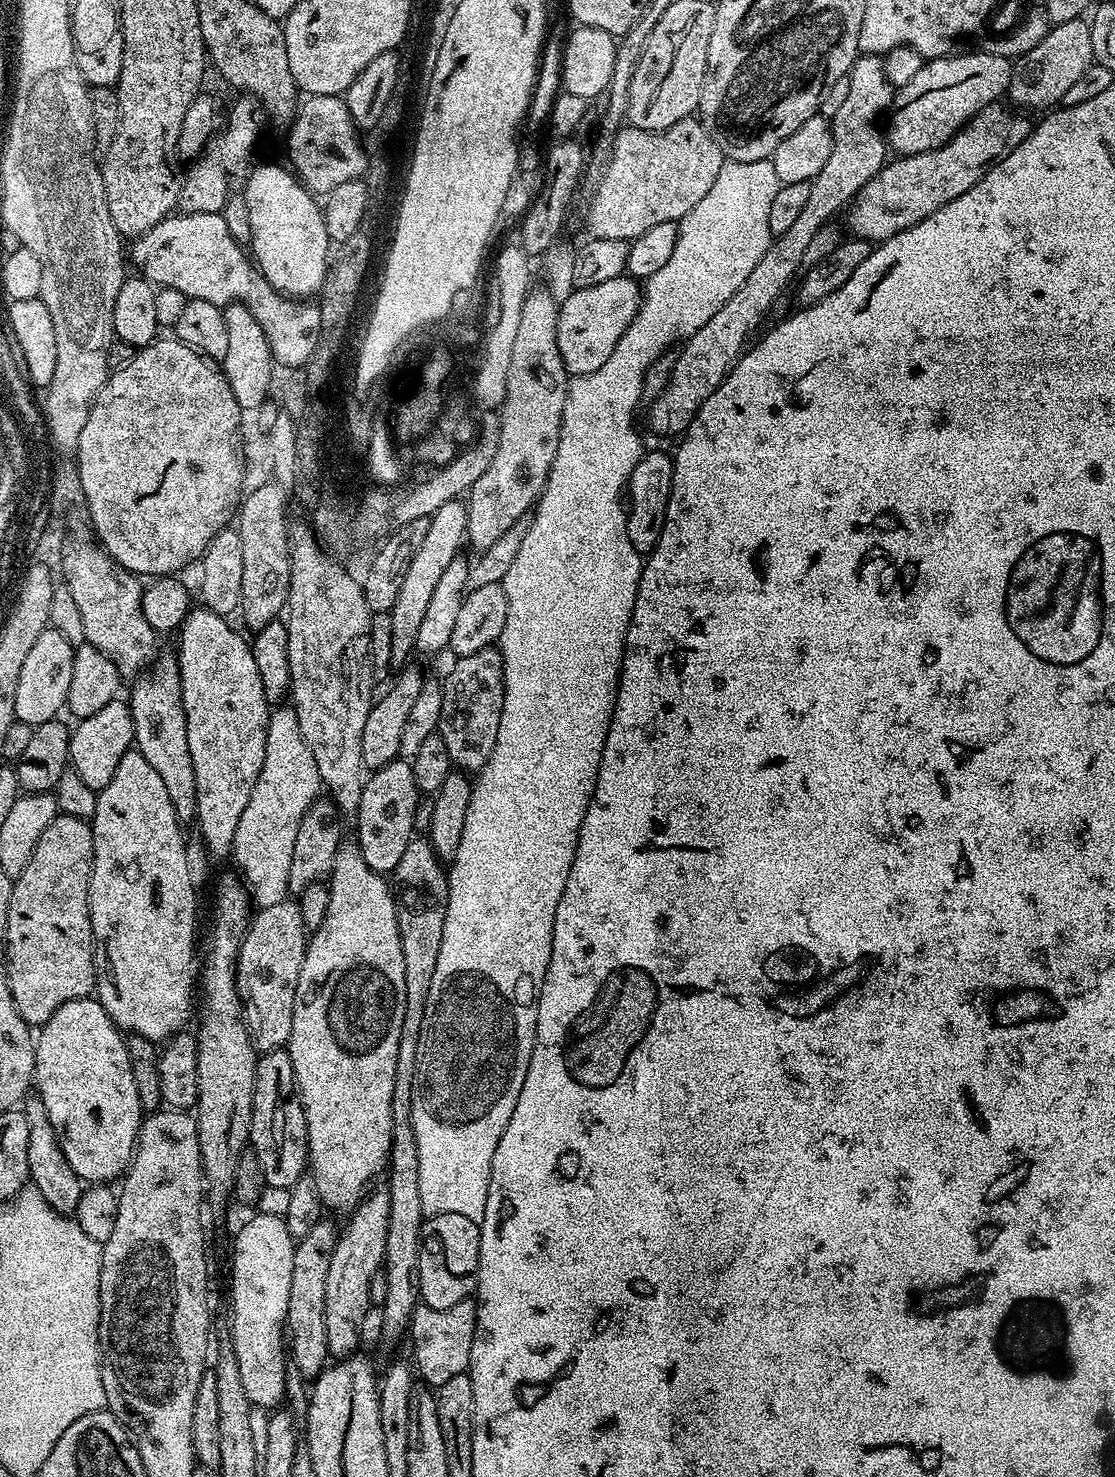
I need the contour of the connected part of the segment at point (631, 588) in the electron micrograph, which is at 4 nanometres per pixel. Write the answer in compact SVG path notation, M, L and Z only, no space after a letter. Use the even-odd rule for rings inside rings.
M771 159L758 162L728 160L724 163L722 170L718 170L718 178L714 186L710 186L710 191L706 193L706 198L702 198L702 202L698 202L698 206L694 206L694 210L690 210L690 214L686 214L683 220L679 221L680 233L678 242L674 246L674 254L670 254L666 266L662 266L658 274L649 276L643 285L640 308L630 322L626 334L618 338L618 346L614 346L614 354L606 358L606 366L602 366L589 376L573 379L568 389L568 397L564 403L564 417L560 423L560 441L552 469L548 480L544 483L540 499L536 501L534 511L528 520L526 538L522 538L522 546L518 546L518 558L514 558L503 583L506 590L506 626L502 626L498 647L504 663L504 701L502 702L502 718L498 722L498 742L494 742L494 750L486 766L475 777L470 810L466 810L466 826L462 830L462 842L458 842L456 856L450 861L450 867L447 869L448 909L446 910L446 926L442 926L442 950L438 950L438 966L434 969L434 982L430 982L430 994L426 998L426 1010L418 1034L418 1058L412 1091L412 1121L414 1122L414 1138L418 1142L418 1191L422 1194L422 1210L425 1217L438 1214L462 1214L477 1222L484 1219L494 1150L498 1150L498 1142L514 1114L515 1104L518 1103L518 1094L522 1094L522 1082L526 1082L526 1070L530 1066L530 1058L536 1041L536 1019L538 1018L536 1003L540 997L540 987L546 978L546 970L550 962L554 914L566 890L566 878L574 862L582 818L586 818L586 810L594 794L594 786L602 762L602 750L606 746L606 734L610 730L610 722L616 705L616 688L620 685L620 663L624 657L626 630L630 626L634 598L638 594L642 556L634 550L634 546L630 546L630 538L626 534L628 517L625 505L623 503L620 505L620 492L622 496L622 489L627 485L630 474L634 466L638 466L642 455L640 436L636 433L635 426L632 425L632 411L635 410L636 403L641 403L640 391L643 379L646 378L647 368L660 354L677 342L687 340L699 328L706 326L706 322L710 322L710 318L714 318L714 314L718 314L718 310L722 310L722 306L730 302L734 290L738 290L738 286L746 282L750 270L754 270L754 266L762 262L762 254L766 254L766 250L774 239L768 225L768 215L770 202L774 202L774 194L778 194L780 185L778 174L774 174Z

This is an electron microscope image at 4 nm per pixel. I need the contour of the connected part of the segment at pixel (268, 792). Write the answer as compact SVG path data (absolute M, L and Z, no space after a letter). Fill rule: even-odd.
M277 707L269 715L262 774L258 774L250 802L246 802L238 830L234 830L231 859L236 860L240 867L239 875L257 909L289 899L290 860L293 857L298 826L322 792L318 764L303 740L298 718L291 707L284 707Z

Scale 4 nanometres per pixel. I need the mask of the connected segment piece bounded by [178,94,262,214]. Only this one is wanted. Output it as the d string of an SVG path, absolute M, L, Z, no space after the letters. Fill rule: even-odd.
M241 95L241 100L232 104L228 117L223 117L222 127L208 141L203 152L191 161L192 168L183 173L180 181L180 199L178 208L181 213L190 214L214 214L223 213L224 203L228 201L230 189L228 183L232 176L243 177L249 171L253 163L252 151L260 140L260 118L262 119L262 108L252 96Z

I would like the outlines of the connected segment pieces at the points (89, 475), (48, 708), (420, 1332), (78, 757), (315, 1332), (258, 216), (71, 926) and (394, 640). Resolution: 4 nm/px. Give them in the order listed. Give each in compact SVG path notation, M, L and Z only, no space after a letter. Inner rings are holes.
M157 338L139 349L132 360L126 362L126 366L115 369L109 375L108 381L100 387L100 392L86 418L86 426L82 426L82 438L78 438L75 475L78 477L82 500L84 498L88 503L86 516L95 529L97 541L127 572L134 572L140 578L180 574L187 564L195 565L203 557L206 546L214 538L214 534L218 534L233 523L242 500L242 493L245 491L244 476L246 477L246 452L245 449L240 449L240 416L242 409L238 402L234 402L234 390L230 390L230 382L224 377L223 371L207 356L201 356L199 352L195 352L190 346L175 338L169 340Z
M47 629L34 642L26 663L22 665L22 674L18 674L18 690L14 694L16 719L33 726L57 719L68 703L70 678L74 678L74 654L76 648L69 640L62 638L58 630Z
M461 1298L454 1306L446 1310L434 1310L421 1303L410 1317L410 1337L412 1336L412 1356L416 1359L415 1371L425 1385L438 1389L442 1382L458 1378L458 1374L467 1372L470 1362L470 1350L474 1346L476 1329L475 1299ZM420 1371L420 1372L419 1372Z
M123 699L110 701L98 714L90 714L79 721L77 728L71 729L68 737L68 759L71 771L86 782L86 786L97 790L106 786L110 778L114 778L114 770L118 770L118 762L126 755L134 744L132 735L132 710Z
M321 1218L305 1237L295 1241L294 1266L290 1269L290 1302L286 1344L290 1349L290 1363L301 1371L305 1381L315 1381L329 1363L326 1342L326 1273L336 1245L338 1228Z
M258 164L247 173L242 189L246 211L250 214L250 252L254 263L270 286L285 296L315 297L323 286L330 259L330 241L321 205L286 168Z
M57 814L42 830L26 870L15 877L6 922L8 985L18 1014L30 1026L43 1026L58 1006L93 995L96 953L88 909L91 873L91 823Z
M463 499L446 502L437 512L428 517L426 538L422 538L422 546L414 550L414 558L410 558L410 566L406 570L406 578L402 578L402 587L398 589L398 602L394 602L390 618L390 654L392 664L404 666L409 663L408 655L416 652L418 629L422 626L422 617L430 607L430 598L434 594L437 583L442 579L446 566L459 555L460 546L464 546L468 535L468 505Z

